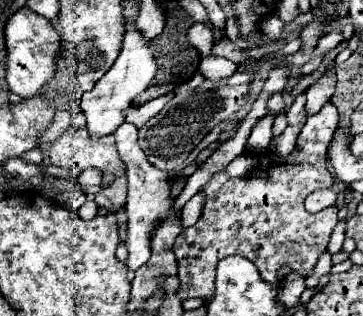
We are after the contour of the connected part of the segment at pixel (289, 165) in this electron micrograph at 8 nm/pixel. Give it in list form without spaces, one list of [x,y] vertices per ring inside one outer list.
[[[326,102],[318,114],[310,116],[298,134],[296,148],[288,156],[274,156],[270,152],[264,152],[260,156],[260,166],[246,174],[244,178],[228,178],[226,172],[214,174],[212,180],[202,188],[206,194],[204,210],[198,222],[192,228],[186,228],[184,234],[180,234],[174,242],[174,254],[178,260],[178,278],[180,278],[180,290],[178,294],[182,300],[198,296],[208,300],[214,290],[214,270],[216,262],[224,256],[238,254],[248,260],[252,260],[264,278],[264,282],[280,282],[286,274],[298,272],[300,276],[310,276],[312,268],[318,260],[318,256],[326,250],[330,232],[338,220],[338,208],[326,208],[318,214],[308,214],[304,210],[304,198],[320,188],[332,188],[332,174],[326,168],[326,150],[330,146],[330,140],[338,128],[338,110],[332,102]]]

